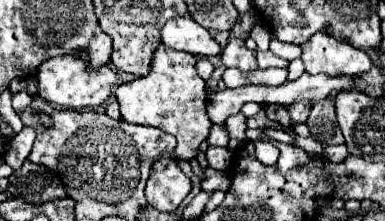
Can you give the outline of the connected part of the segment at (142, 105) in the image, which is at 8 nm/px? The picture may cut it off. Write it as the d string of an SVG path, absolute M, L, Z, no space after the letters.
M161 44L153 54L153 70L145 78L137 78L129 84L121 84L115 90L115 98L121 106L121 116L129 124L153 126L169 132L177 138L177 158L193 160L197 156L199 144L209 136L209 118L205 114L207 106L207 86L205 80L195 70L197 58L189 52L179 52Z

